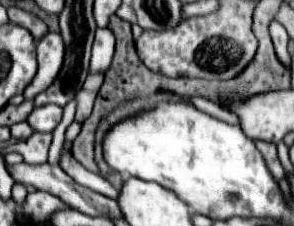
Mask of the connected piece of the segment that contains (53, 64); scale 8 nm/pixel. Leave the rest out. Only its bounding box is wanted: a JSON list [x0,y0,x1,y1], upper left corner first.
[23,33,65,101]

